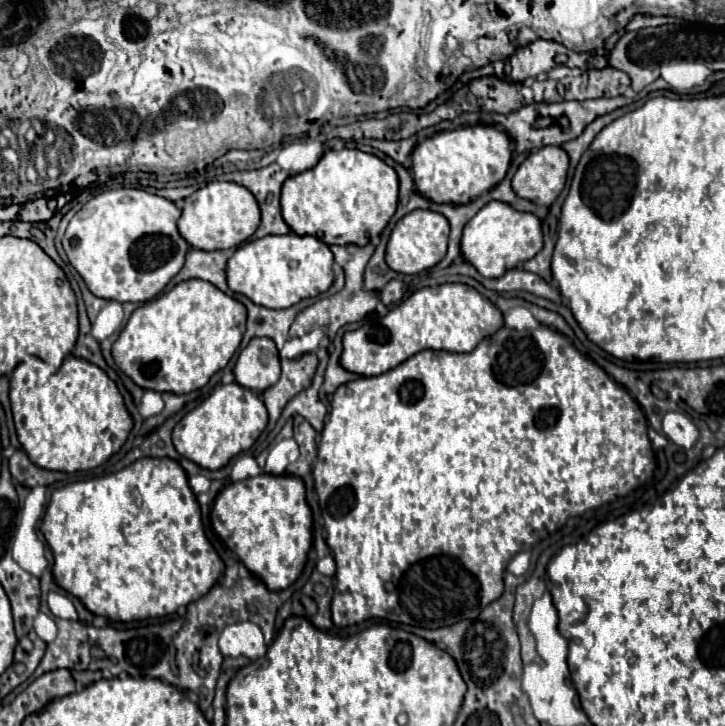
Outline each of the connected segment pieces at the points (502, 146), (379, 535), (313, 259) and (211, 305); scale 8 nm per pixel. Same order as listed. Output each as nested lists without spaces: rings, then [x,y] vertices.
[[[473,125],[461,129],[439,132],[439,135],[419,143],[411,157],[411,175],[421,195],[433,203],[469,203],[471,197],[479,197],[497,185],[511,161],[509,135],[489,125]]]
[[[545,325],[525,331],[501,327],[495,335],[483,339],[471,353],[427,349],[383,375],[349,381],[337,387],[333,395],[333,415],[329,413],[325,421],[317,461],[313,465],[315,491],[319,495],[327,529],[327,545],[331,547],[337,563],[335,593],[331,603],[333,623],[335,627],[349,627],[349,623],[357,625],[365,619],[377,617],[393,623],[413,623],[415,627],[439,629],[459,623],[461,619],[475,619],[489,603],[493,603],[493,599],[501,597],[507,563],[517,551],[529,551],[535,543],[539,543],[539,539],[565,525],[567,519],[583,515],[589,509],[597,509],[619,495],[631,493],[653,475],[653,469],[655,455],[647,437],[647,421],[637,401],[623,385],[583,356],[561,333]]]
[[[267,235],[237,247],[227,263],[227,285],[269,309],[285,309],[301,299],[317,297],[333,285],[333,253],[313,235]]]
[[[189,279],[189,283],[179,283],[171,291],[143,303],[133,311],[127,325],[119,333],[117,341],[113,343],[111,355],[115,365],[133,379],[135,385],[139,385],[145,391],[159,391],[159,393],[191,393],[195,389],[201,389],[209,383],[209,379],[221,371],[233,353],[237,351],[243,333],[245,333],[245,319],[247,311],[243,303],[237,299],[225,295],[223,291],[217,291],[213,283],[201,283],[201,279]]]

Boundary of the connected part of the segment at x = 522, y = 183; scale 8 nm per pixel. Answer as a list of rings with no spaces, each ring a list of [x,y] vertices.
[[[543,147],[533,151],[513,177],[517,197],[549,207],[565,187],[569,157],[561,147]]]

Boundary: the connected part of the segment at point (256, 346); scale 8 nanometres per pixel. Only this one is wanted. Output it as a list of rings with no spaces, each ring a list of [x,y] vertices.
[[[265,337],[251,339],[251,343],[239,353],[233,373],[235,383],[249,391],[263,393],[265,389],[273,387],[281,375],[275,343]]]

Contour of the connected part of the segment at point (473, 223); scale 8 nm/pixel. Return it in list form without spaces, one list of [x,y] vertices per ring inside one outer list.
[[[487,203],[463,229],[461,253],[483,277],[501,277],[505,271],[533,259],[543,247],[541,221],[531,213],[521,213],[507,203]]]

